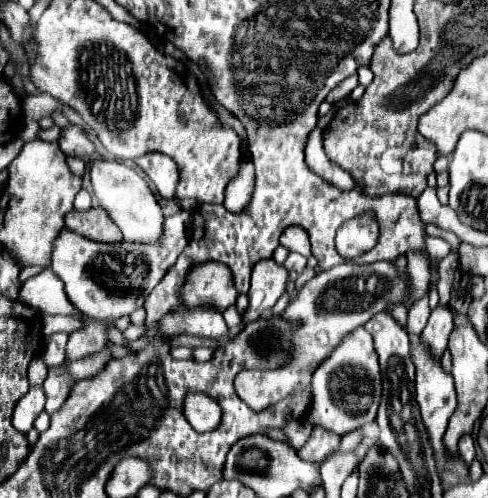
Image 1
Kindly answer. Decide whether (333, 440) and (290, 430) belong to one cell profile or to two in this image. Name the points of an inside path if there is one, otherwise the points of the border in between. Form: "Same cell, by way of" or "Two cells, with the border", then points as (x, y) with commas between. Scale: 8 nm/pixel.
Two cells, with the border (301, 449), (307, 444), (307, 441), (309, 441), (314, 426)

